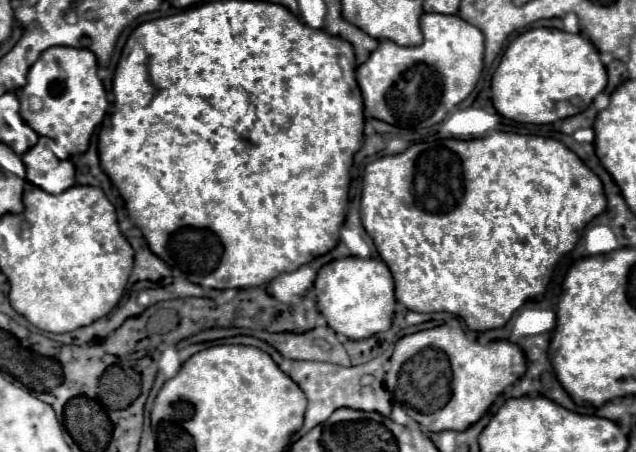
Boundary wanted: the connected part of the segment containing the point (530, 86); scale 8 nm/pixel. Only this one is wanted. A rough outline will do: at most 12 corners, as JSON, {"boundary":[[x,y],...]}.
{"boundary":[[528,29],[492,103],[546,125],[586,111],[606,67],[590,39]]}

